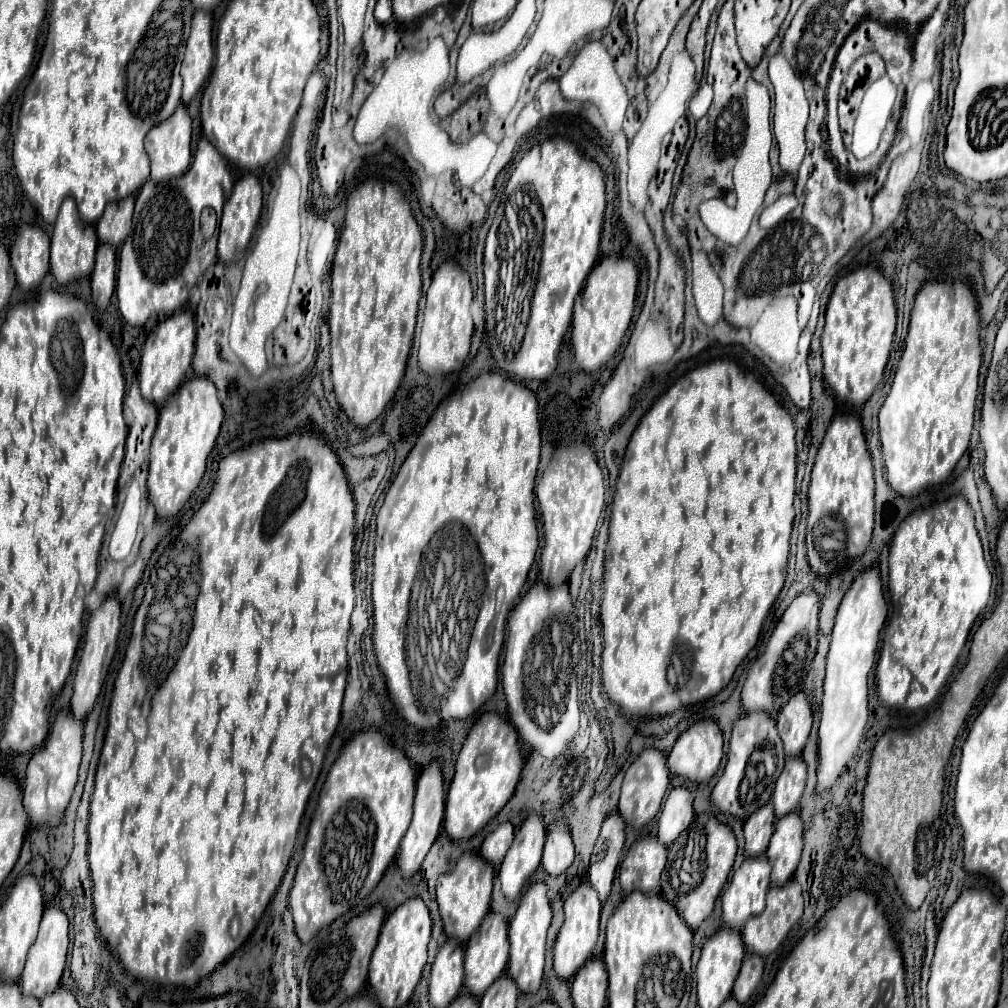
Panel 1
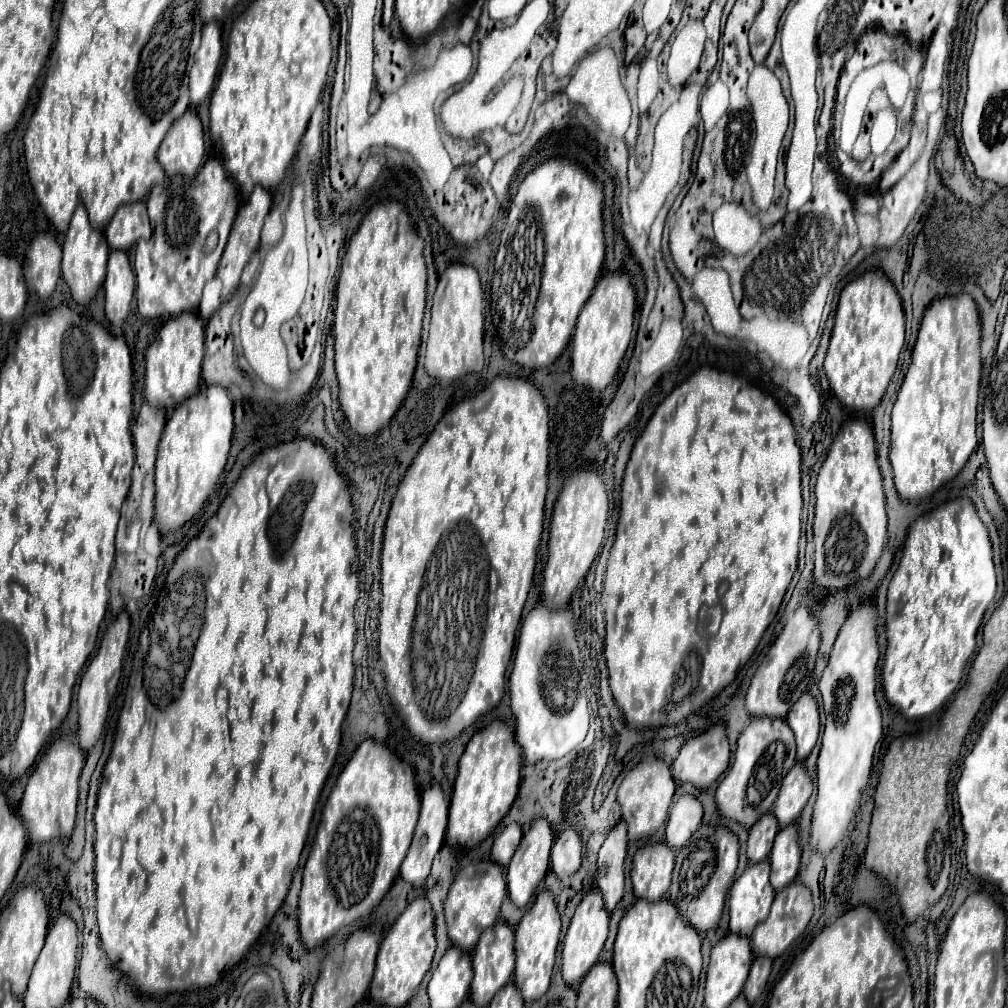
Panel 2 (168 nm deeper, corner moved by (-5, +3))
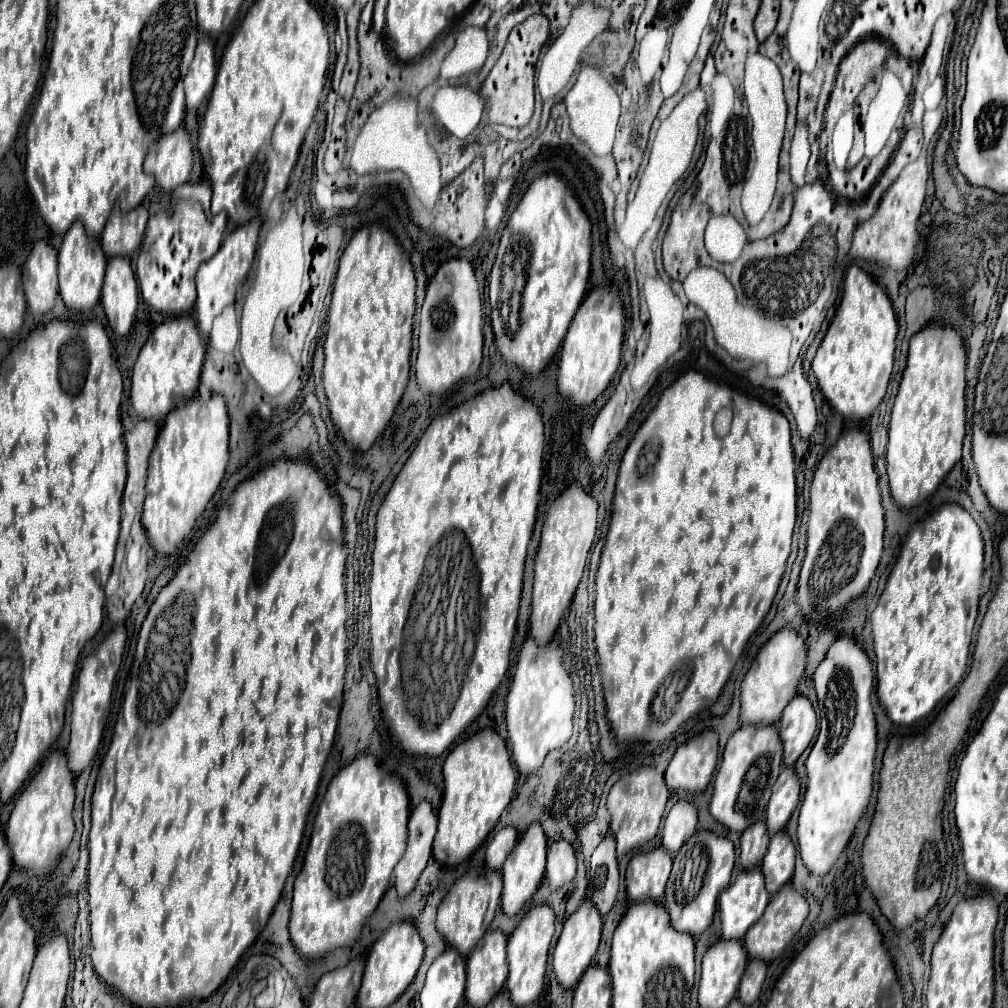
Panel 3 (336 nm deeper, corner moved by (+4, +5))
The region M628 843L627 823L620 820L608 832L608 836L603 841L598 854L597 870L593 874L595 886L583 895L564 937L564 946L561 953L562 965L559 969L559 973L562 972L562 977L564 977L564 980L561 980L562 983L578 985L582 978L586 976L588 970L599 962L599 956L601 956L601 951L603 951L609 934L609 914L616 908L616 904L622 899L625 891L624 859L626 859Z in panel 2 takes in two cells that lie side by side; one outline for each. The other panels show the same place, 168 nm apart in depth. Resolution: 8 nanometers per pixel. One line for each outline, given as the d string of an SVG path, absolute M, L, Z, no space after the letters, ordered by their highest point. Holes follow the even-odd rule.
M620 820L608 832L598 854L597 870L593 874L594 887L601 891L604 905L609 912L616 908L625 891L624 859L628 843L627 823Z
M594 887L583 895L580 905L574 911L574 916L567 929L568 932L563 940L562 965L559 969L559 973L562 972L562 977L564 977L564 980L561 980L562 983L578 985L588 970L599 962L599 956L601 956L601 951L603 951L609 934L609 914L610 912L604 905L601 891L597 888Z

